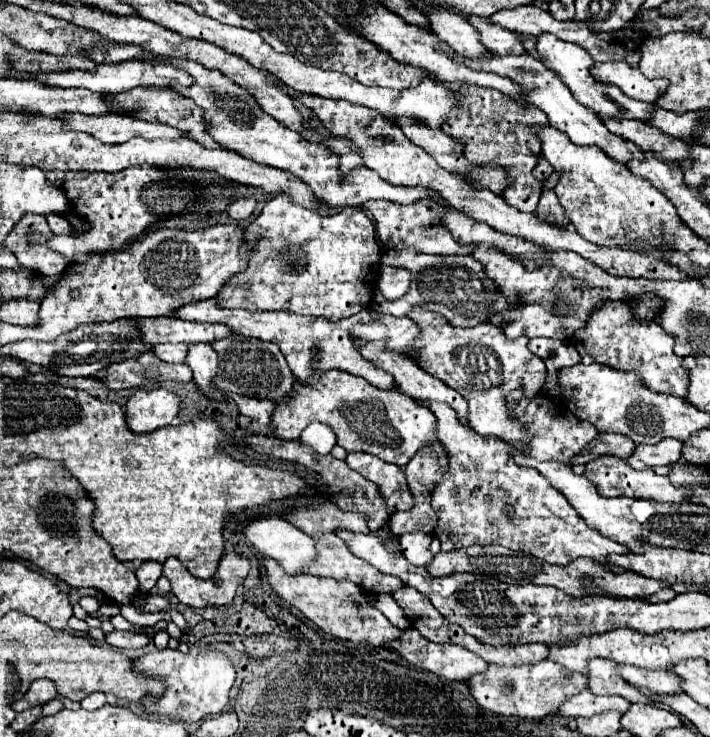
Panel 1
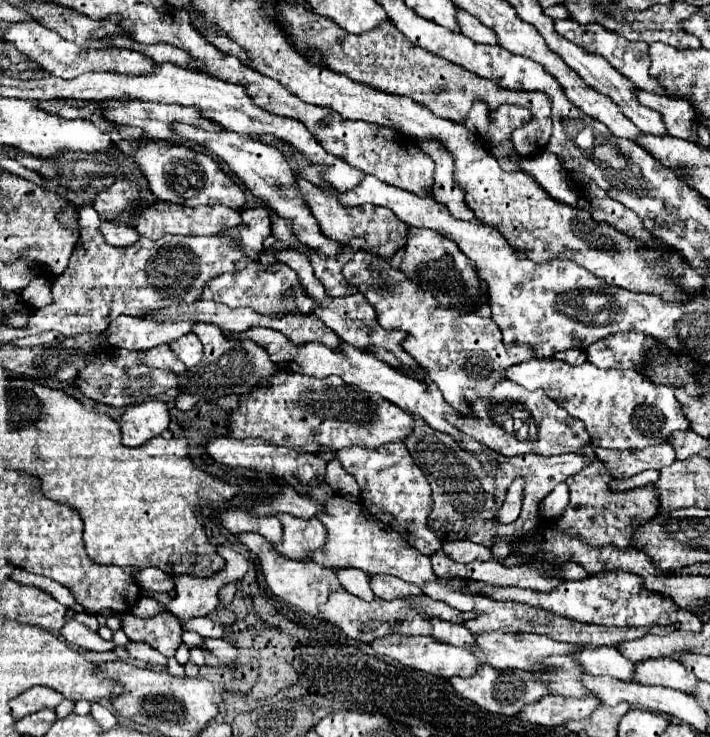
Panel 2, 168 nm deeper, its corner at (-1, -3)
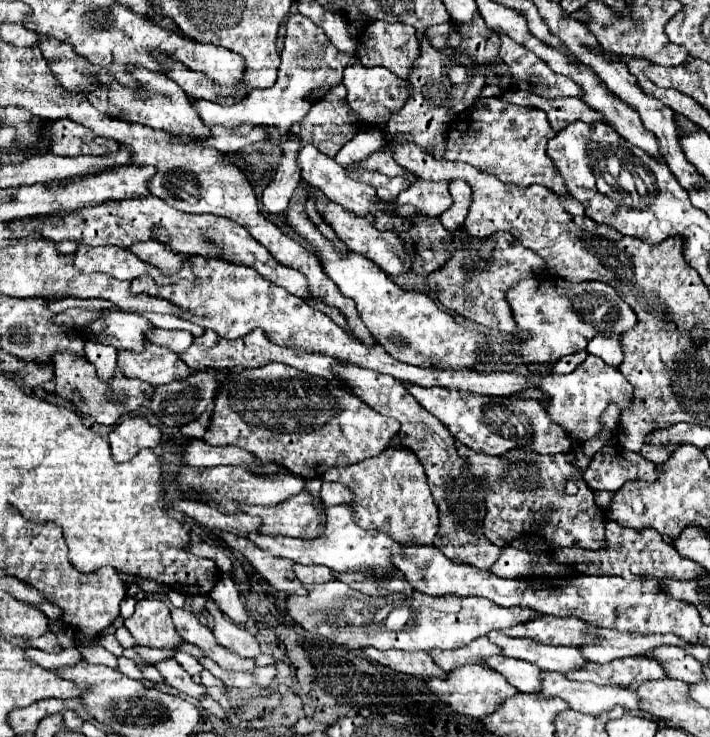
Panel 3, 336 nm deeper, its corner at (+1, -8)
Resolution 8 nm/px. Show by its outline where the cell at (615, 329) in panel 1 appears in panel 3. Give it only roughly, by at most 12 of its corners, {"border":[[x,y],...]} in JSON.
{"border":[[599,336],[589,342],[589,354],[609,366],[623,360],[619,336]]}

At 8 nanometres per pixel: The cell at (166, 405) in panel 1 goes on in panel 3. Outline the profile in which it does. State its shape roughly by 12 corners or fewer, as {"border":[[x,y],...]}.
{"border":[[125,418],[109,432],[115,462],[155,448],[159,428]]}

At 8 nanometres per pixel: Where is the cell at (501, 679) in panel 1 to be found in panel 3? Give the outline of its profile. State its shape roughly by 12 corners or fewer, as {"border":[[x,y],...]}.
{"border":[[455,668],[427,688],[457,714],[483,718],[517,694],[501,674]]}

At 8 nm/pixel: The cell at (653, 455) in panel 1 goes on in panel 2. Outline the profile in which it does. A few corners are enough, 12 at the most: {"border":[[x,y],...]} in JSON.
{"border":[[671,443],[651,449],[595,449],[617,479],[675,461]]}

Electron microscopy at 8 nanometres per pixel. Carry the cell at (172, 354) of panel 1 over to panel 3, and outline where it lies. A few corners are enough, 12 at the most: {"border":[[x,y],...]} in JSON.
{"border":[[145,342],[143,352],[117,350],[125,378],[151,386],[191,376],[173,350]]}

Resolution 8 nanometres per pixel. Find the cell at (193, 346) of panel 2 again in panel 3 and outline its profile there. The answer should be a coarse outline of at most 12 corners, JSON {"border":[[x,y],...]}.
{"border":[[147,330],[147,340],[169,346],[177,354],[187,350],[193,334],[183,330]]}

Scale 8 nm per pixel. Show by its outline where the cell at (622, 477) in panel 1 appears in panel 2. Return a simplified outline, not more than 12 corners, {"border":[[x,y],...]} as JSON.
{"border":[[609,469],[567,479],[559,529],[631,545],[631,517],[659,511],[653,483],[613,491]]}

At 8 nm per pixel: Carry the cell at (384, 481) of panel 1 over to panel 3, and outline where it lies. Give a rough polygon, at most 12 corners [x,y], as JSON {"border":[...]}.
{"border":[[383,450],[335,466],[355,522],[431,546],[437,504],[417,458]]}

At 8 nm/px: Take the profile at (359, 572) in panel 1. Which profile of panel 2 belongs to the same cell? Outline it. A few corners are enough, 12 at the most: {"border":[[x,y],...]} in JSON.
{"border":[[277,513],[283,523],[285,557],[311,561],[325,547],[327,529]]}

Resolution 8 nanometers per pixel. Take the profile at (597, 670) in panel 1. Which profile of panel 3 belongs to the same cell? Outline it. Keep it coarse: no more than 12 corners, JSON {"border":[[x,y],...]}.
{"border":[[487,656],[483,662],[519,692],[537,692],[541,668],[531,662]]}

